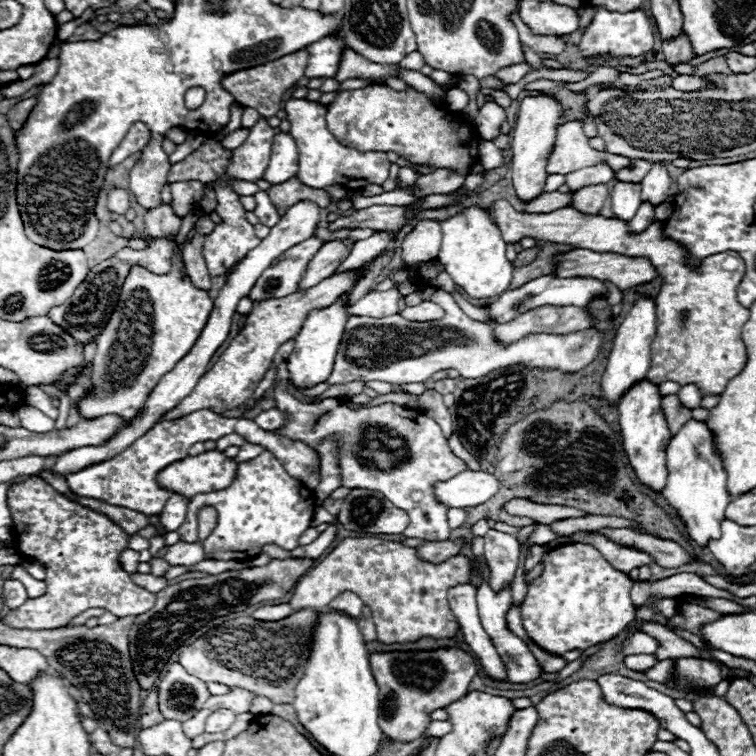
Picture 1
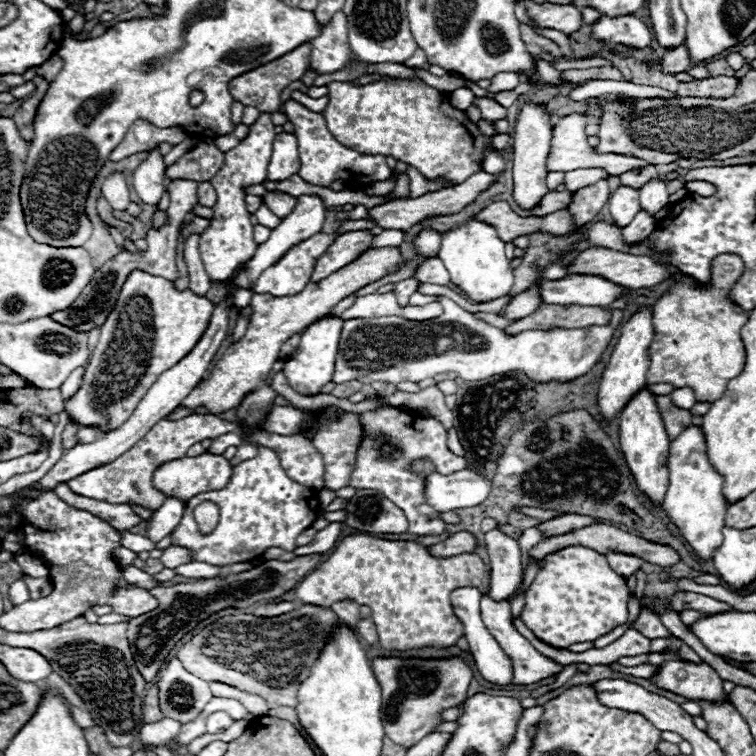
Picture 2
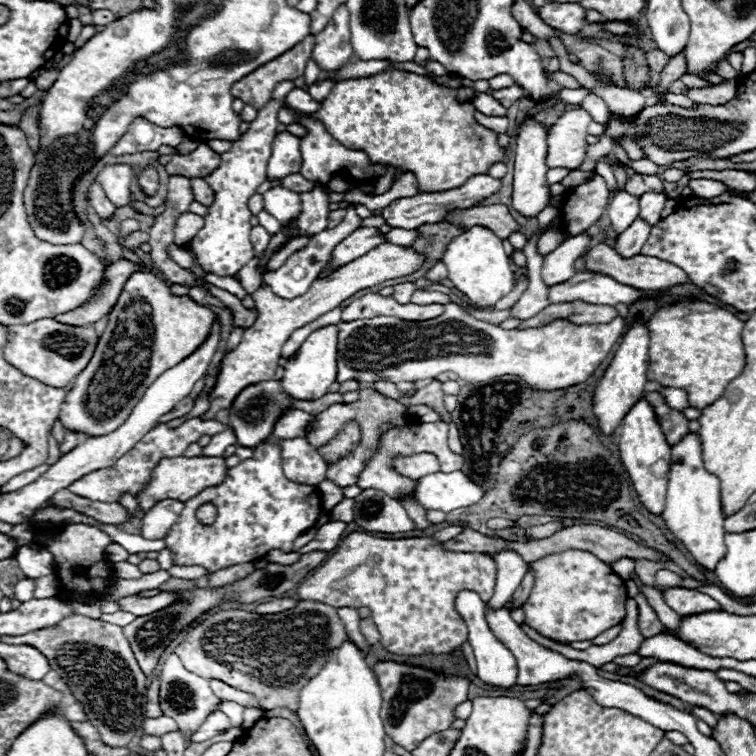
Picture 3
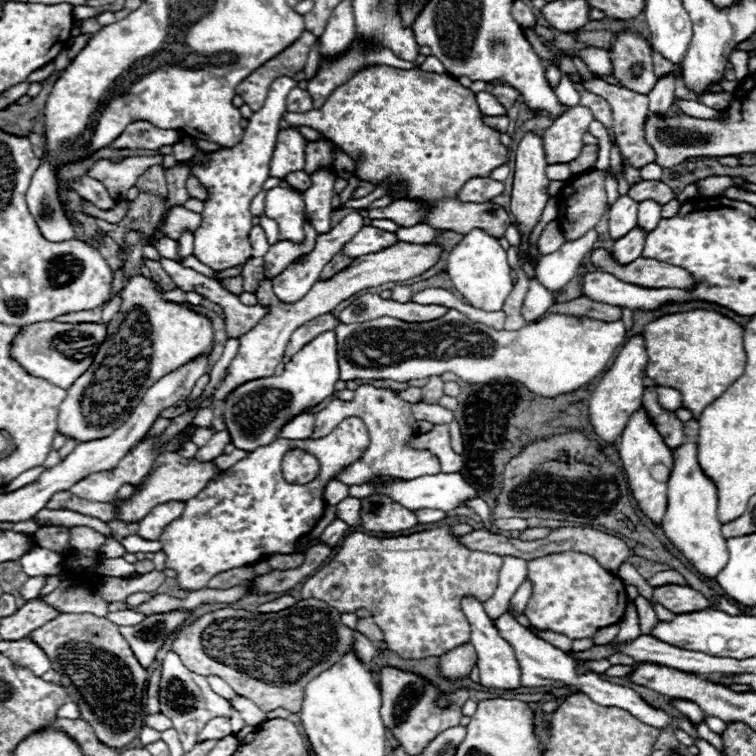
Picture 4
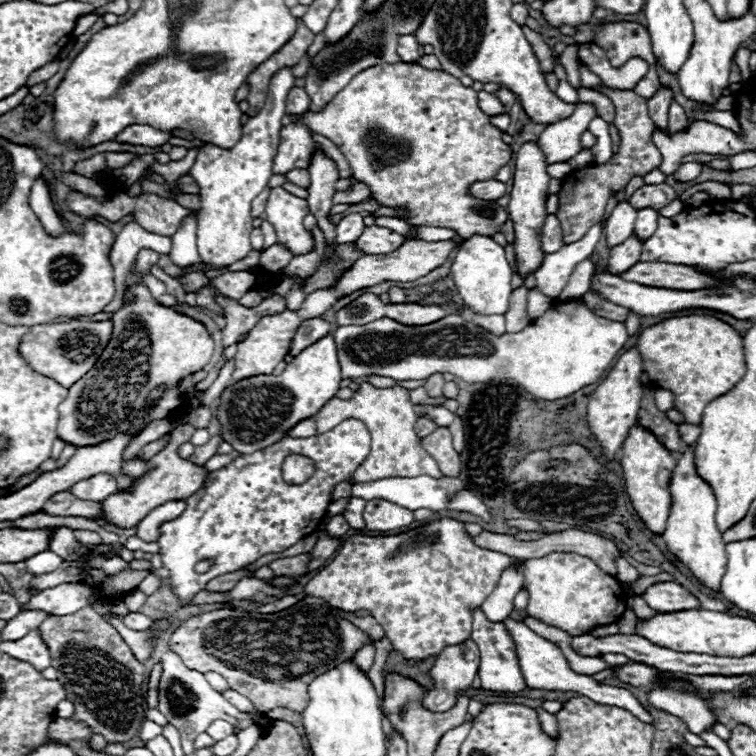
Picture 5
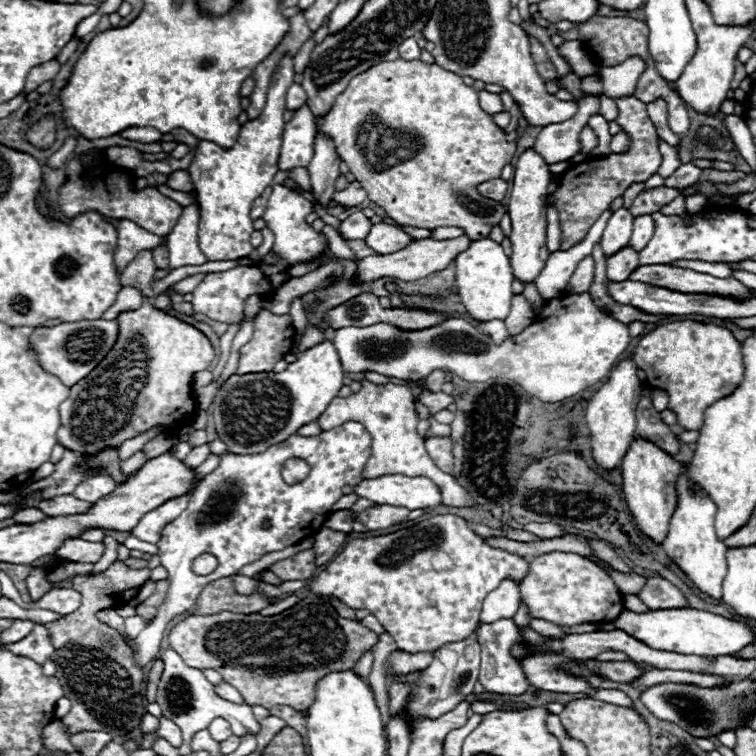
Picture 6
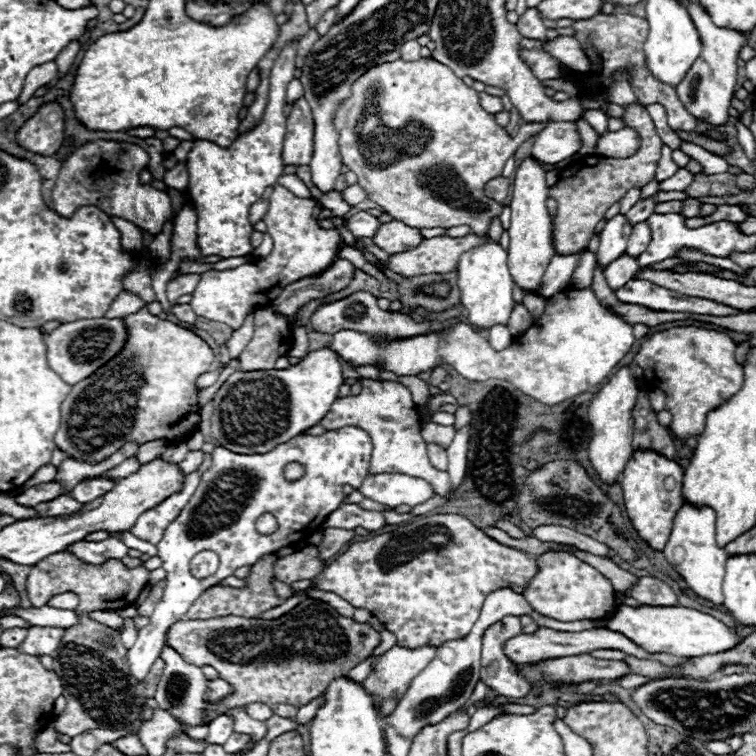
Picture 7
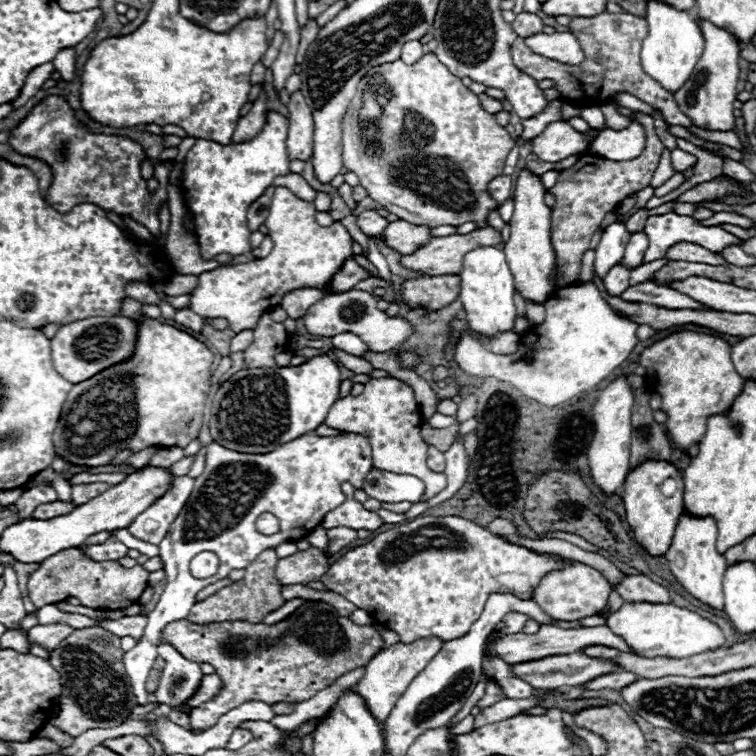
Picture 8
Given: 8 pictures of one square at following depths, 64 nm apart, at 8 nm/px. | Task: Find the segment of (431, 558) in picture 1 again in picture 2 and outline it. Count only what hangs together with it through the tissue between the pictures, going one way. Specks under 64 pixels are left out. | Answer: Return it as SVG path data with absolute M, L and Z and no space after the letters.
M458 532L454 536L446 538L444 542L428 546L430 554L434 554L436 558L454 556L454 554L460 554L460 552L472 552L474 548L476 548L476 538L470 532Z

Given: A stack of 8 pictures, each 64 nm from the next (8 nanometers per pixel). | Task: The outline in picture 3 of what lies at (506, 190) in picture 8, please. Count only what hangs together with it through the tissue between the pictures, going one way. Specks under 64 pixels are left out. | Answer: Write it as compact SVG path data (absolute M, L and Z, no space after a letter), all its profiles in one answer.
M476 174L472 178L468 178L462 186L452 188L452 190L444 190L444 192L428 192L428 194L418 194L412 198L398 198L392 204L388 204L386 208L382 208L378 214L384 218L384 222L390 228L404 228L404 230L412 230L418 228L420 224L428 224L428 222L438 222L442 220L450 210L464 210L470 208L474 204L478 204L482 198L494 194L500 188L500 180L488 176L488 174Z

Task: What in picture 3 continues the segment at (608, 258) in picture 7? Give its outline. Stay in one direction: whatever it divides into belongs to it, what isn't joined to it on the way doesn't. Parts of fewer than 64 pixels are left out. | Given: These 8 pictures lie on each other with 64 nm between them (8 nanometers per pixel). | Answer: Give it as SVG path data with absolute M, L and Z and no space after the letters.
M618 190L612 196L612 200L608 202L608 216L612 222L612 230L616 234L626 230L634 222L634 218L638 216L638 212L640 212L638 198L628 194L626 190Z

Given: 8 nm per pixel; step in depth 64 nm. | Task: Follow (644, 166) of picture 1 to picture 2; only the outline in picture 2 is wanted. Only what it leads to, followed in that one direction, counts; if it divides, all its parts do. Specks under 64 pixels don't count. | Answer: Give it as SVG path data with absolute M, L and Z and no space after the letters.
M646 166L646 168L638 168L638 170L628 170L624 174L620 174L620 182L624 186L632 186L632 188L642 188L650 178L658 176L656 166Z

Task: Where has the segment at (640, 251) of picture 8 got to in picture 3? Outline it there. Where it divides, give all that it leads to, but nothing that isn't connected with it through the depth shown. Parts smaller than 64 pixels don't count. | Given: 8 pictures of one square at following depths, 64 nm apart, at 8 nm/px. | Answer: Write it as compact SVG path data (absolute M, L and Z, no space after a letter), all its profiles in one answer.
M662 192L642 194L642 198L640 198L640 216L654 226L662 218L660 212L662 212L666 200L668 200L668 196L662 194Z

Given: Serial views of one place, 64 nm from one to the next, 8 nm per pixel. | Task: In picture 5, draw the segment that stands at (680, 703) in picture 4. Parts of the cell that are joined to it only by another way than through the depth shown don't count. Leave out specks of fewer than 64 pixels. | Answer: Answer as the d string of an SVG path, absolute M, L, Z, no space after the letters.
M656 688L648 696L650 704L682 718L692 734L700 734L704 728L710 728L716 722L716 716L708 710L706 702L690 692L674 688Z

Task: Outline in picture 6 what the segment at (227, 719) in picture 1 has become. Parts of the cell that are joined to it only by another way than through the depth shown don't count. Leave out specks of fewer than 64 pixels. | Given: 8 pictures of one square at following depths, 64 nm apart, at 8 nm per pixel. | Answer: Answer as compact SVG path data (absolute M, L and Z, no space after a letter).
M224 718L212 720L212 724L210 724L208 730L216 742L222 742L222 740L226 740L226 738L232 734L230 724L228 724Z

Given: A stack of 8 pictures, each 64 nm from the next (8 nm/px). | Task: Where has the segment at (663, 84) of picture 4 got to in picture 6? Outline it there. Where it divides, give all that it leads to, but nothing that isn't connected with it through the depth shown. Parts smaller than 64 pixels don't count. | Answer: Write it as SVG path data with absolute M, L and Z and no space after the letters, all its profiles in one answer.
M658 98L654 102L648 104L648 114L650 114L650 120L654 122L656 126L656 132L662 140L666 140L668 144L676 146L680 142L680 138L670 130L668 126L668 108L666 108L666 100L664 98Z

